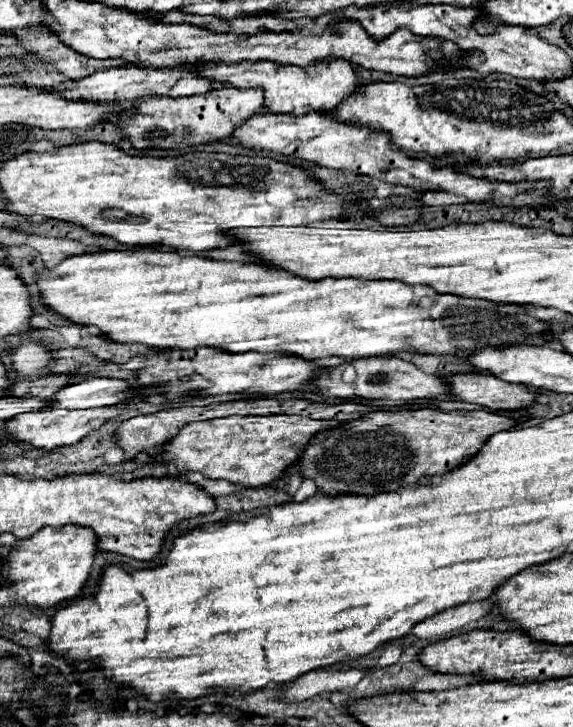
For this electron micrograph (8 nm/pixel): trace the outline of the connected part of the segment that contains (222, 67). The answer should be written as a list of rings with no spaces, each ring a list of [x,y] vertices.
[[[332,58],[332,60],[322,60],[312,66],[300,68],[300,66],[290,66],[290,64],[278,64],[270,60],[258,60],[258,62],[234,62],[234,64],[208,64],[200,66],[198,72],[202,76],[208,76],[216,82],[230,82],[236,88],[264,88],[264,106],[270,108],[272,112],[282,112],[282,114],[292,114],[292,116],[304,116],[308,112],[334,112],[334,108],[346,100],[350,94],[358,92],[360,88],[360,76],[356,68],[344,58]]]

